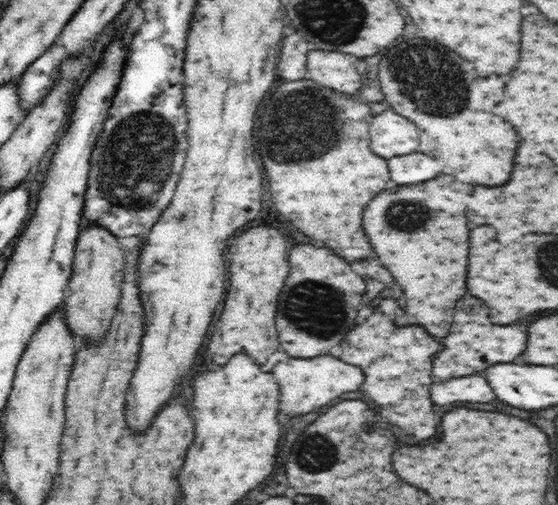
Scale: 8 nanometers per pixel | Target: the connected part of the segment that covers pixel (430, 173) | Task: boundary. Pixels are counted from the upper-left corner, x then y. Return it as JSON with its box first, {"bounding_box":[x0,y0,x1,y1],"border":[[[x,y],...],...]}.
{"bounding_box":[389,153,443,185],"border":[[[413,153],[413,155],[389,159],[389,171],[391,171],[391,179],[397,185],[411,185],[433,179],[443,169],[437,159],[427,157],[423,153]]]}

